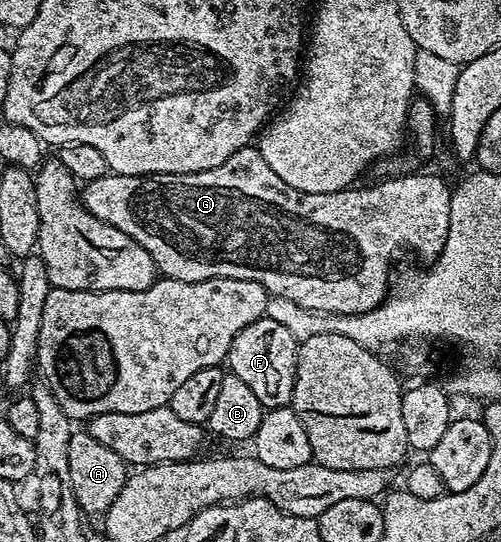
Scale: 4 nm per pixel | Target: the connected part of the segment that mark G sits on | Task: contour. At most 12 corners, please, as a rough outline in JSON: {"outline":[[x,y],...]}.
{"outline":[[257,147],[80,199],[163,277],[359,316],[362,248],[418,228],[399,174],[308,194]]}

